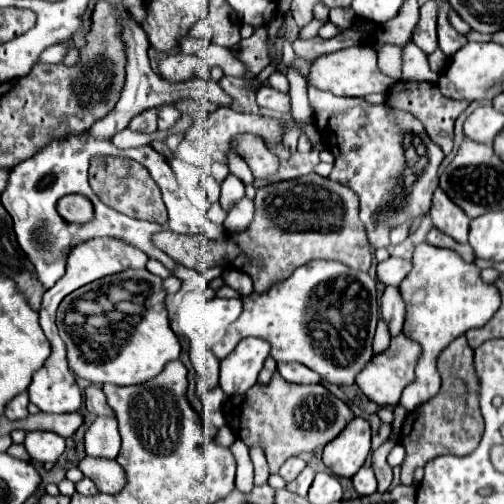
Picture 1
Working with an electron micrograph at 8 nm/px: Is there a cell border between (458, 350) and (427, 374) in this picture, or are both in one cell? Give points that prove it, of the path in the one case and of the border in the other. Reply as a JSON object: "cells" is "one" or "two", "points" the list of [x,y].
{"cells":"two","points":[[424,402],[433,398],[440,391],[441,378],[436,368],[440,352],[445,350],[446,346],[451,344],[456,338],[465,335]]}

